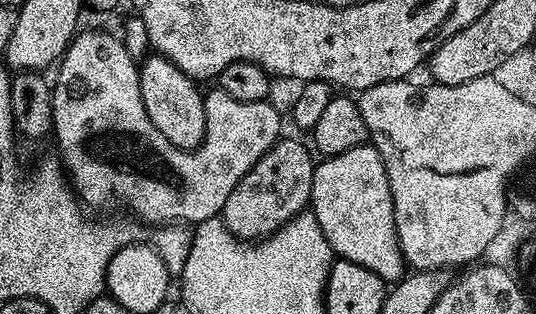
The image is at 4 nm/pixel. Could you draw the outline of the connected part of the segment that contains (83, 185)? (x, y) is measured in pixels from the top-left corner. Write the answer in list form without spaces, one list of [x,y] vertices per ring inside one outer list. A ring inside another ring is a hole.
[[[80,30],[71,46],[58,60],[59,72],[53,76],[52,125],[53,140],[59,146],[58,158],[84,208],[115,207],[120,203],[132,211],[136,220],[154,225],[196,225],[218,216],[229,193],[237,189],[241,177],[265,157],[273,144],[279,142],[279,111],[271,101],[250,103],[233,101],[229,93],[212,89],[206,92],[204,141],[193,151],[182,151],[171,145],[157,131],[145,113],[145,101],[139,88],[137,64],[131,60],[122,38],[103,31]]]

